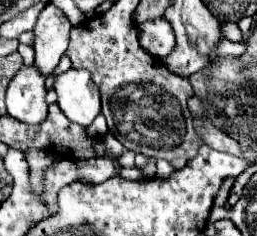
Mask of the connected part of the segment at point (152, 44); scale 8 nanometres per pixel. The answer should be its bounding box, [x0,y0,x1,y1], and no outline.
[138,18,174,58]

